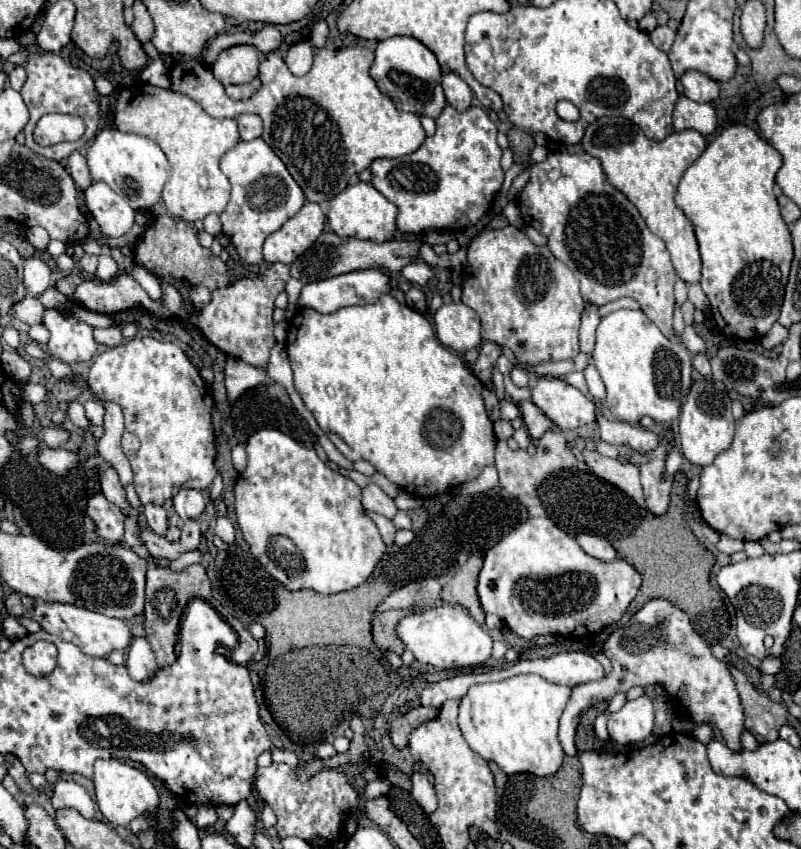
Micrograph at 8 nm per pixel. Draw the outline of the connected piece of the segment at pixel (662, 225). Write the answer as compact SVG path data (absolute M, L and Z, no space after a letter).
M605 116L587 126L581 146L587 154L601 160L607 180L633 202L645 218L649 230L667 244L679 278L685 282L699 282L701 256L695 226L675 204L675 192L687 166L693 164L705 150L703 136L697 130L683 130L669 134L661 142L653 142L633 122L619 116Z

